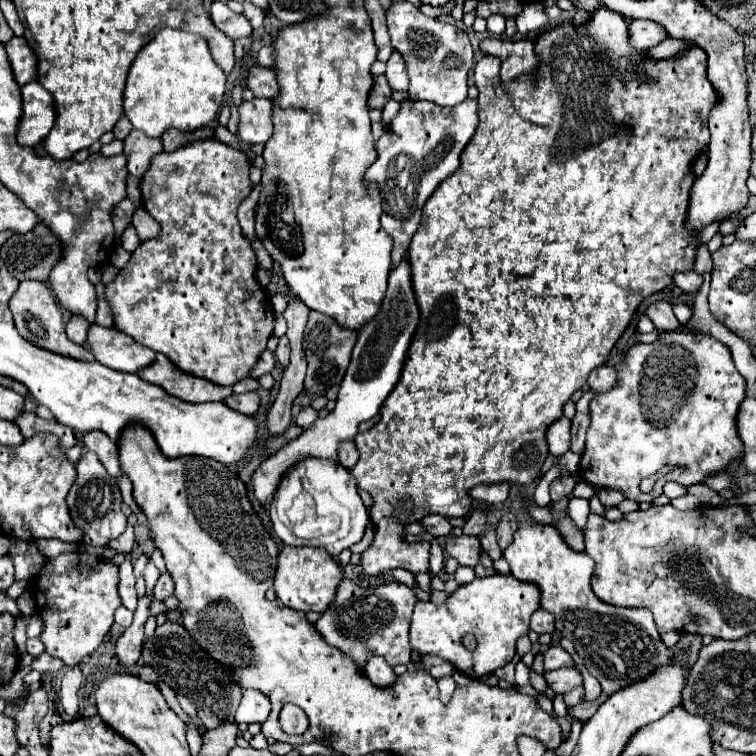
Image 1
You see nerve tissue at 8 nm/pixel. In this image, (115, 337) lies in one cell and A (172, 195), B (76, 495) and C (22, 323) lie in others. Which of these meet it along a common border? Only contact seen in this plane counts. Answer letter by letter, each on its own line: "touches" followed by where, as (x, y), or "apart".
A: touches (135, 340)
B: apart
C: touches (91, 352)

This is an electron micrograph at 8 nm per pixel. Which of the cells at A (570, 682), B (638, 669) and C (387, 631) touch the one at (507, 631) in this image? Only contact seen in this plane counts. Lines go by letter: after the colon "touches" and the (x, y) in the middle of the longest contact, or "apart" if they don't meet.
A: apart
B: touches (532, 584)
C: touches (410, 625)

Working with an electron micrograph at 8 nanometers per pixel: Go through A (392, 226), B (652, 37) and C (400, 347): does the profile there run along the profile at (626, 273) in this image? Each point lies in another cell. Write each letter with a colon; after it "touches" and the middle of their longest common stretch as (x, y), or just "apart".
A: touches (446, 177)
B: touches (628, 39)
C: touches (412, 335)

